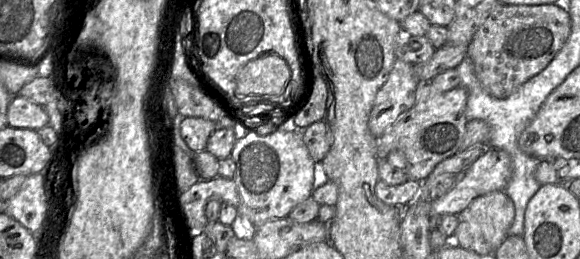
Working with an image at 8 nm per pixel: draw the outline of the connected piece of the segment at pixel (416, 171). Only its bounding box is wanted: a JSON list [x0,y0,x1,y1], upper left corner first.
[377,81,468,182]

